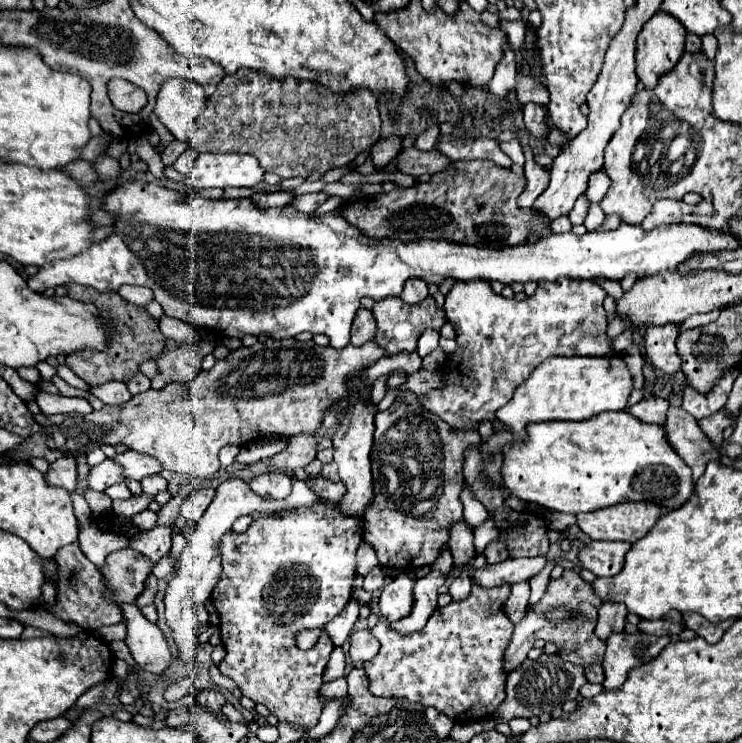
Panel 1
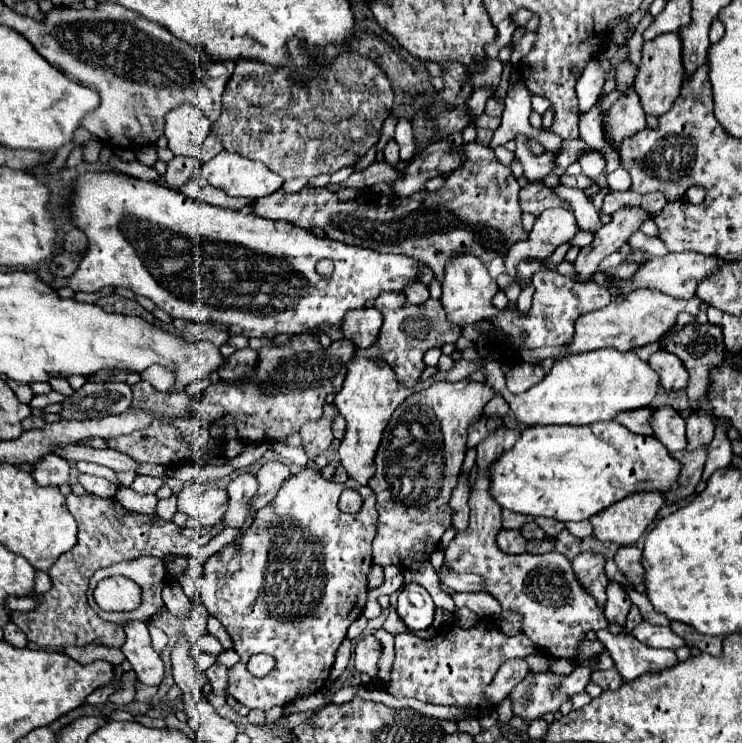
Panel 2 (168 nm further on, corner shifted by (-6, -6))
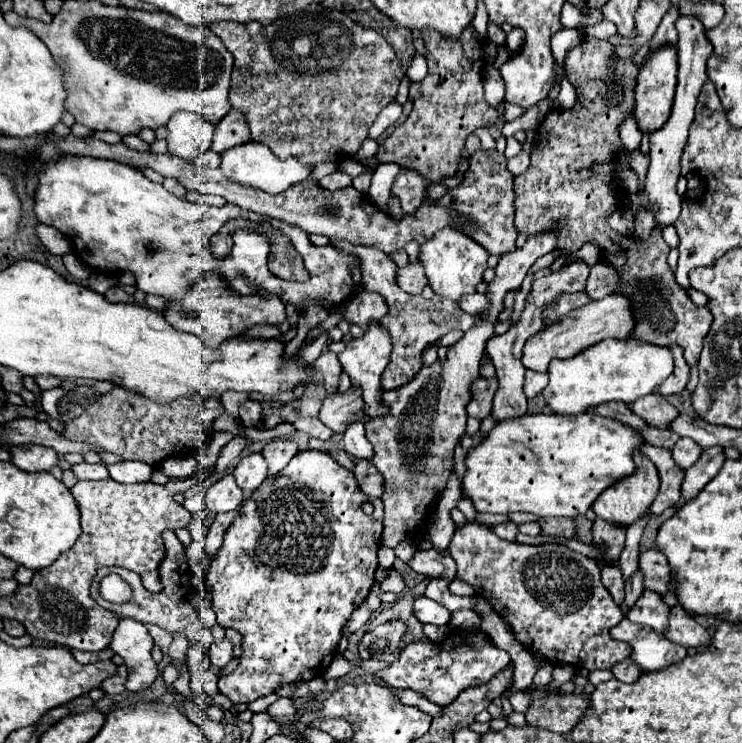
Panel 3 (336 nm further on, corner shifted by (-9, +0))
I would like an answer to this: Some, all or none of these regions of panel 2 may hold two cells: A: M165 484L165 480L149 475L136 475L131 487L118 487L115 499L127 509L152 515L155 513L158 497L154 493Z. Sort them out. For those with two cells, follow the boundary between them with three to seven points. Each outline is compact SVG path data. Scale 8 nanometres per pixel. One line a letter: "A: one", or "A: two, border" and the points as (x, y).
A: two, border (129, 487), (144, 494), (153, 494)

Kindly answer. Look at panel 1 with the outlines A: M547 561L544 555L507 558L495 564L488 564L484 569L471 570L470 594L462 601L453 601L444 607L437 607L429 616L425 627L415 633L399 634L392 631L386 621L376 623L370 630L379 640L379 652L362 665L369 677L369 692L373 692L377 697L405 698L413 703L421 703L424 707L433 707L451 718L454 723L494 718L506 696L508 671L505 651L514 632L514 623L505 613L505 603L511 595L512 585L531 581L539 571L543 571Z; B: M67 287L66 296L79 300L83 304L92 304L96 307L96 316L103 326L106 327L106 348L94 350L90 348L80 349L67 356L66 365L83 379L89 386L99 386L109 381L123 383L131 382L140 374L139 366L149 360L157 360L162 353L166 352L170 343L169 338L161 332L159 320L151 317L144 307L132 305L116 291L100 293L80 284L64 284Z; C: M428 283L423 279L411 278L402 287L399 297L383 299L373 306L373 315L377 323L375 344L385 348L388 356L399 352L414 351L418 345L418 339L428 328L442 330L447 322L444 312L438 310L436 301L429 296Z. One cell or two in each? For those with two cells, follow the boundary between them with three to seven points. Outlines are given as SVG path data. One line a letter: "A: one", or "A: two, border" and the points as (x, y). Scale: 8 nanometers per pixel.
A: two, border (472, 580), (475, 579), (484, 585), (494, 585), (503, 582), (508, 582), (511, 585)
B: one
C: two, border (428, 296), (415, 304), (404, 302), (398, 297)

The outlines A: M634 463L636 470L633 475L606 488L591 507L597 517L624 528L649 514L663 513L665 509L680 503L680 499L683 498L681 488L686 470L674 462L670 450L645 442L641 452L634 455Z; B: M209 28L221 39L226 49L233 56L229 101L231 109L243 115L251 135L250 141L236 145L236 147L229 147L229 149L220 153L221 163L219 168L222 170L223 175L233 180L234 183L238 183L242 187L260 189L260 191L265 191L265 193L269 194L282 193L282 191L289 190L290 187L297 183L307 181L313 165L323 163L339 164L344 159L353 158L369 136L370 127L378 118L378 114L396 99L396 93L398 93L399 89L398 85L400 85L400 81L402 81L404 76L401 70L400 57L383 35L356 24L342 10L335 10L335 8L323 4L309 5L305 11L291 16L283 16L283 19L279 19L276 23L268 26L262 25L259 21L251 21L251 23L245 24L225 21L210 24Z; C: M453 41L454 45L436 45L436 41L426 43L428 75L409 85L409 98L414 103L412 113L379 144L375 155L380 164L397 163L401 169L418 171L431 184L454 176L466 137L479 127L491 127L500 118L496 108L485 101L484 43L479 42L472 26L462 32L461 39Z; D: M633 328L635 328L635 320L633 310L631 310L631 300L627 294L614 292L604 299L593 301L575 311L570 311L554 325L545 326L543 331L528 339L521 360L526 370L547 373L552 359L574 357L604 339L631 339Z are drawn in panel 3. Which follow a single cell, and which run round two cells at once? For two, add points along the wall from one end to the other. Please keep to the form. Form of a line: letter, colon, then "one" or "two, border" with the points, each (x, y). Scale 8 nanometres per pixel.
A: two, border (640, 453), (643, 453), (655, 466), (660, 481), (659, 490), (650, 504), (649, 513)
B: two, border (251, 140), (265, 144), (281, 159), (293, 156), (311, 167)
C: one
D: one

